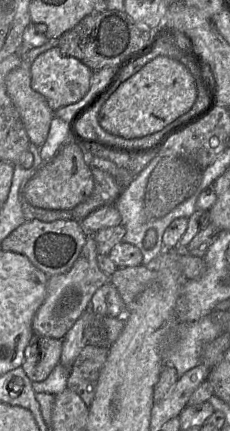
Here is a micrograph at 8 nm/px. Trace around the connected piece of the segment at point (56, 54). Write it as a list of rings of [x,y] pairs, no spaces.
[[[55,46],[40,54],[31,64],[31,87],[45,97],[55,112],[61,107],[78,102],[87,94],[93,72],[78,59],[64,55],[59,47]]]

